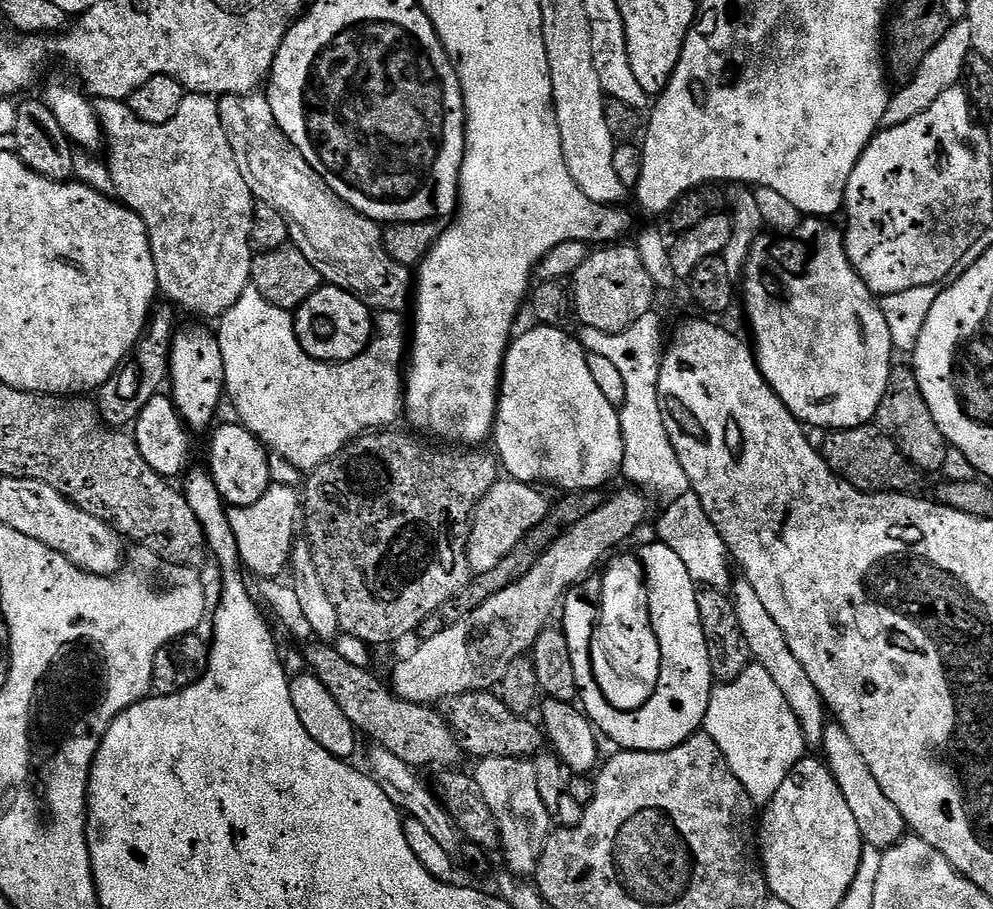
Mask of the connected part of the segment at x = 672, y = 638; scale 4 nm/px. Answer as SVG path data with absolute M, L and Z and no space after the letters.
M652 542L641 550L638 564L642 569L644 586L648 589L648 623L652 625L654 647L660 657L658 686L638 711L621 712L609 697L602 694L592 673L592 633L598 623L599 579L588 578L575 588L568 589L562 601L562 631L566 646L570 646L570 662L574 662L576 691L584 715L621 749L629 752L661 752L676 748L703 729L714 681L706 634L698 614L697 583L691 580L689 571L678 555L659 542Z

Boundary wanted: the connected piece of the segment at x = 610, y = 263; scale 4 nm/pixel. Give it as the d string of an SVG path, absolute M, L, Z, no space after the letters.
M624 243L601 247L604 248L601 252L593 251L571 277L570 296L574 301L574 316L581 320L579 323L585 328L618 334L634 326L642 314L653 311L652 299L658 296L658 289L654 282L650 282L650 274L646 274L646 266L642 266L636 247Z

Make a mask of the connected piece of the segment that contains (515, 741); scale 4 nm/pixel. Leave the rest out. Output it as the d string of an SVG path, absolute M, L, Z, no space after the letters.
M495 691L467 692L447 701L446 719L461 753L469 752L475 758L485 756L514 756L532 758L541 751L542 732L531 724L531 719L517 718L501 702Z

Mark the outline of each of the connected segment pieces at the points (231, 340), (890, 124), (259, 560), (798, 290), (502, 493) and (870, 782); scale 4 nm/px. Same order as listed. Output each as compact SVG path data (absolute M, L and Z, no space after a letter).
M248 287L246 291L242 294L242 298L238 298L238 302L234 302L234 306L230 306L230 310L226 310L226 314L224 316L219 317L218 324L220 324L220 328L218 327L218 335L220 338L220 345L222 346L222 362L224 363L224 386L225 389L230 393L230 400L232 396L232 404L236 407L236 412L238 415L239 423L243 424L244 427L249 428L253 434L257 438L259 438L261 444L264 445L265 448L268 449L269 453L275 454L277 456L281 456L282 458L286 458L286 462L290 462L295 466L295 468L299 468L301 470L311 470L317 468L322 462L326 462L330 458L334 458L334 454L338 454L346 447L347 444L351 440L356 439L357 436L364 435L365 432L370 432L373 430L384 430L389 426L395 425L392 424L396 419L401 419L402 416L402 368L400 372L400 363L405 363L406 360L406 340L404 344L404 319L405 317L401 315L399 312L380 312L379 315L375 317L374 320L374 331L372 334L372 340L368 343L368 347L364 349L364 353L360 356L355 356L353 360L347 360L346 362L342 362L341 364L325 364L322 360L315 360L313 356L310 354L306 354L306 350L302 350L302 346L298 342L298 338L296 337L296 321L294 319L293 313L286 308L279 308L278 306L274 306L270 302L266 302L266 298L262 298L262 294L254 287Z
M967 18L957 20L949 27L942 42L938 42L938 46L934 46L934 50L930 50L930 54L926 54L922 66L918 66L918 74L914 74L911 82L897 87L891 93L886 106L886 114L880 123L881 129L897 128L910 122L910 118L918 118L918 114L922 114L922 110L930 110L930 106L934 106L934 102L938 102L938 98L943 92L957 87L961 83L964 64L971 55L973 55L973 50L970 42L970 22Z
M288 490L284 496L269 494L258 498L254 506L232 508L228 513L228 521L238 538L240 562L249 573L256 578L276 578L280 571L290 564L294 537L298 532L298 513L302 508L302 500L295 491Z
M804 218L798 229L799 236L800 240L792 240L796 238L761 234L744 267L742 300L744 296L756 364L768 385L801 425L809 429L839 430L873 423L894 367L894 349L886 318L882 318L877 297L854 270L839 227L836 229L824 218Z
M500 478L484 497L481 498L472 514L472 523L468 529L468 567L473 573L489 572L518 546L518 542L542 518L546 518L550 500L543 496L539 487L523 484L511 478Z
M835 722L825 723L824 742L822 745L822 759L832 771L834 782L838 782L838 790L842 790L842 798L850 805L850 810L854 813L854 822L858 822L858 830L862 834L865 845L870 848L887 850L904 839L906 835L906 825L898 806L882 794L874 774L870 774L870 768L862 759L862 754L854 750L854 742L850 742L850 736L842 725Z

